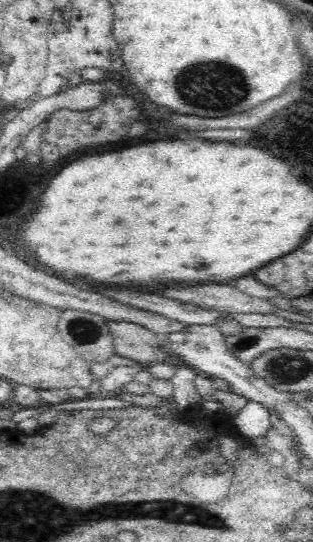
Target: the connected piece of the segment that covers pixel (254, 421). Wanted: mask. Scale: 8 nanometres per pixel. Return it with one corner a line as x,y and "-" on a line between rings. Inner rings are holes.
247,401
233,420
235,432
243,438
261,439
271,429
270,411
257,401

